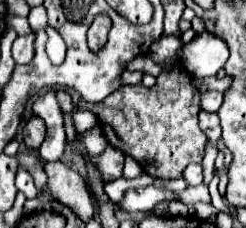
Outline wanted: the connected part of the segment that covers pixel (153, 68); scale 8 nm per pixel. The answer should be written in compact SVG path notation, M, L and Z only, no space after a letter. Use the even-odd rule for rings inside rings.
M139 55L127 64L129 71L142 71L145 74L158 77L162 71L162 67L156 64L149 56Z

